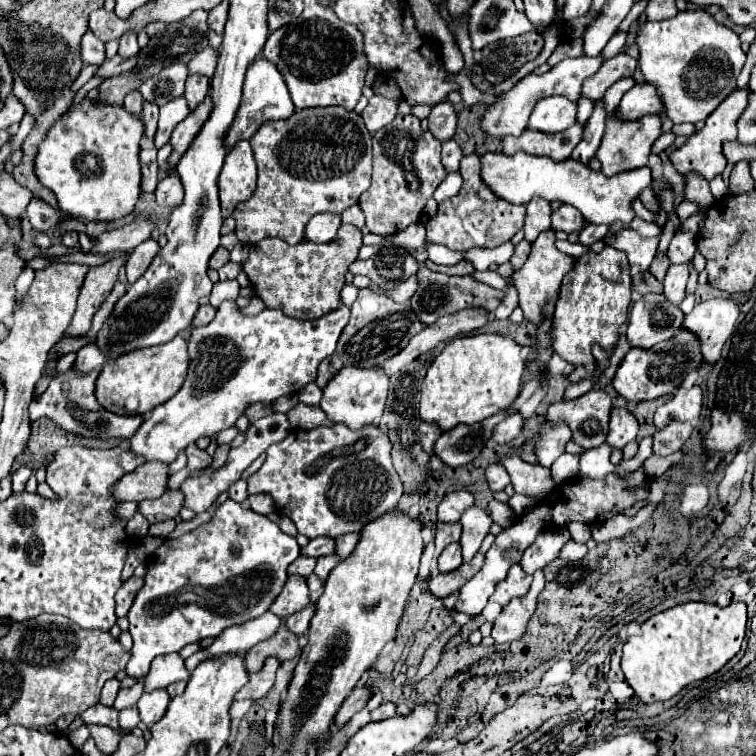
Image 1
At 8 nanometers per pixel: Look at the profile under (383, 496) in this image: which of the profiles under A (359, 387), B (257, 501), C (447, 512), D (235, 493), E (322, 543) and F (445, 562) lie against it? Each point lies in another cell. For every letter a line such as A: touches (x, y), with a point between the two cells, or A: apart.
A: touches (355, 429)
B: touches (268, 495)
C: apart
D: touches (246, 488)
E: touches (323, 535)
F: apart

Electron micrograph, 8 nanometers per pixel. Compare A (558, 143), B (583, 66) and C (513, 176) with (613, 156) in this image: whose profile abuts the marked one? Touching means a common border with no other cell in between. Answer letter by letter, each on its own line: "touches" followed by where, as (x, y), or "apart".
A: apart
B: apart
C: touches (622, 171)

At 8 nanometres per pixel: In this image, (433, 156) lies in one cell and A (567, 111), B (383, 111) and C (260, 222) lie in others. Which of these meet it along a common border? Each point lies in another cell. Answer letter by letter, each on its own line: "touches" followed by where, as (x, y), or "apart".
A: apart
B: touches (386, 124)
C: touches (371, 169)

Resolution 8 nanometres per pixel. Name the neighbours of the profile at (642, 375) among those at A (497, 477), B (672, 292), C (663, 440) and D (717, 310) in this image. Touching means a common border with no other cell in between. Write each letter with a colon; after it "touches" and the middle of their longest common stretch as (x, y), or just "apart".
A: apart
B: apart
C: apart
D: touches (697, 338)

